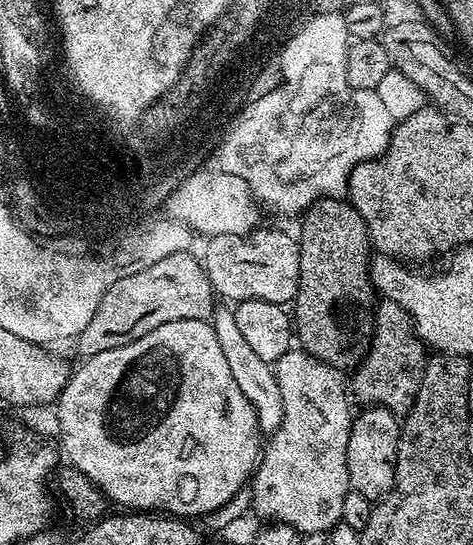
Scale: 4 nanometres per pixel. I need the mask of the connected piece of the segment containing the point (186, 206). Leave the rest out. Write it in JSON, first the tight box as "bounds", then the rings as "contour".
{"bounds":[166,173,258,239],"contour":[[[206,173],[196,175],[182,190],[173,192],[169,196],[166,209],[168,209],[167,217],[171,221],[183,223],[197,235],[204,234],[205,239],[214,236],[226,236],[227,234],[250,234],[258,226],[258,222],[256,222],[256,210],[258,211],[258,208],[254,203],[249,185],[240,178],[224,177],[224,174]]]}

